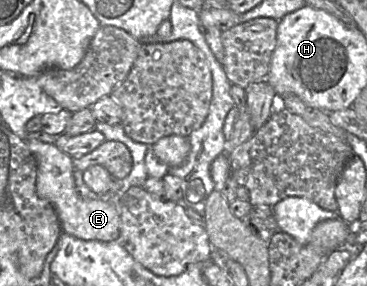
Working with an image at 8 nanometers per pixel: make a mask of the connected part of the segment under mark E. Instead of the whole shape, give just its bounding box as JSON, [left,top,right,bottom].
[27,139,121,242]

